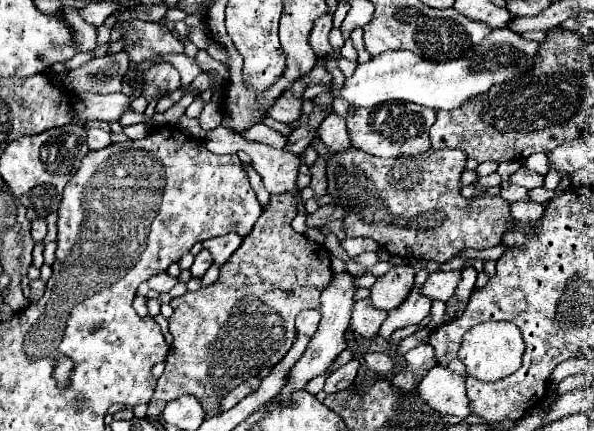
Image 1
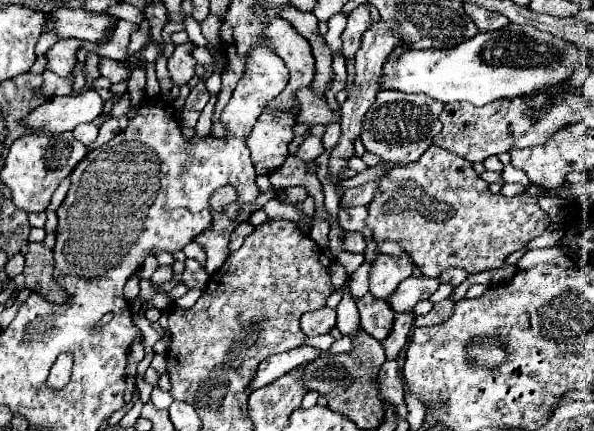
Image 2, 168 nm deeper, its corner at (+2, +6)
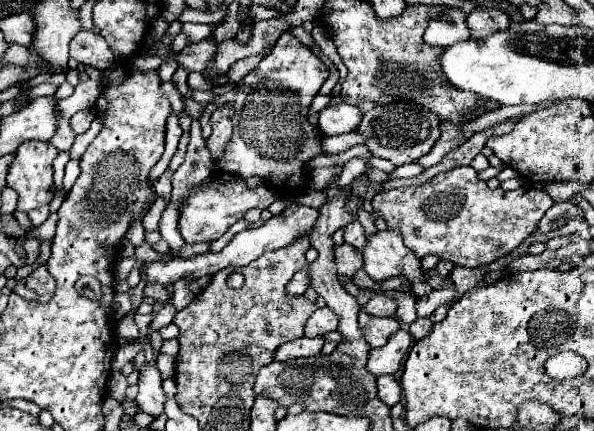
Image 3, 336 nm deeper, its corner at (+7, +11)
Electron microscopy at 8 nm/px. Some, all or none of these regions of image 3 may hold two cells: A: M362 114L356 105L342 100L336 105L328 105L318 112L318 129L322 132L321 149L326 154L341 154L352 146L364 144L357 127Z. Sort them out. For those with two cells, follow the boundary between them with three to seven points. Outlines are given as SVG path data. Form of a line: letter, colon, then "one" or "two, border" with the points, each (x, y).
A: two, border (356, 131), (339, 133), (322, 135)

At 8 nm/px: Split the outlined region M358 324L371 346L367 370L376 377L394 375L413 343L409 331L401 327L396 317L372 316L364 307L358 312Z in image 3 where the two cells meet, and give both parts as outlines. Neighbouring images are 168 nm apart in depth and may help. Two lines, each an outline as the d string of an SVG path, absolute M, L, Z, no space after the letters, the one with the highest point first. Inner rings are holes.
M360 307L358 312L358 324L371 349L387 344L391 333L397 332L401 327L401 323L396 317L372 316L364 310L364 307Z
M400 327L395 333L391 333L387 344L379 348L373 348L367 359L367 370L373 376L379 377L383 374L395 374L407 355L413 339L409 331Z

